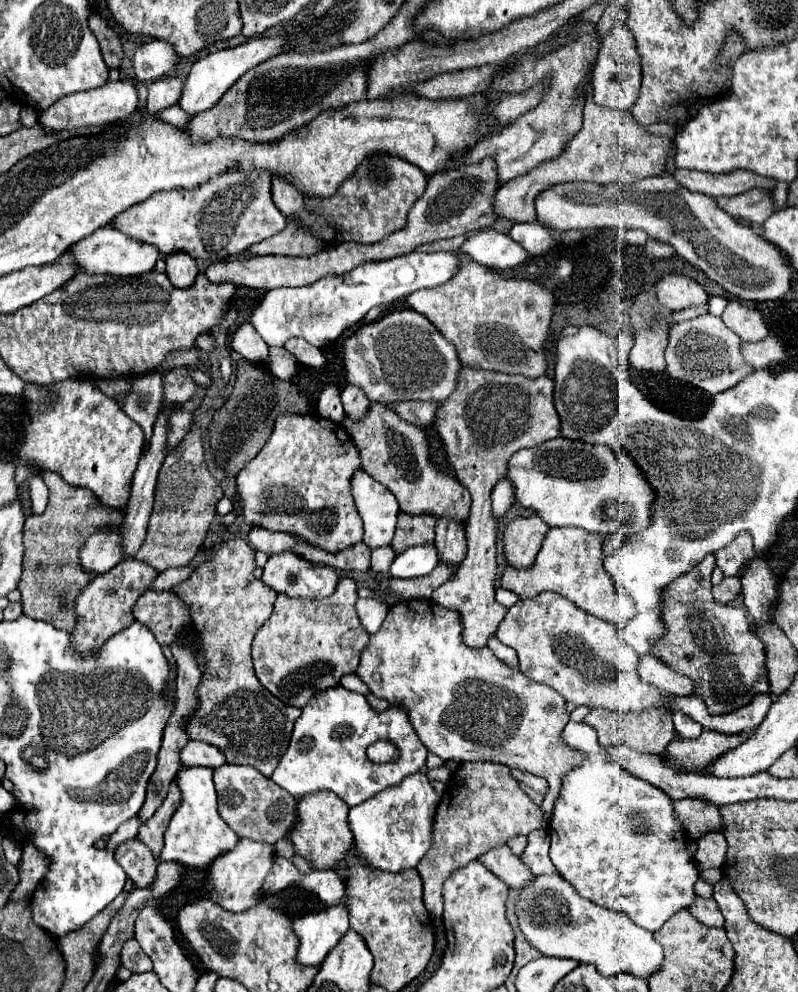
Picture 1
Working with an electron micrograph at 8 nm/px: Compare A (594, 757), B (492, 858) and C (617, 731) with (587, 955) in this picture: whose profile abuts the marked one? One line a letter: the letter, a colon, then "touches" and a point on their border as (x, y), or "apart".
A: touches (603, 905)
B: touches (526, 883)
C: apart

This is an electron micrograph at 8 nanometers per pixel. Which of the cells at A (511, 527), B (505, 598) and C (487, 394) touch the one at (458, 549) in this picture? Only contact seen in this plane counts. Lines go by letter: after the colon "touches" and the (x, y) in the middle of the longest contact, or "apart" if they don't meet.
A: apart
B: apart
C: touches (466, 549)

